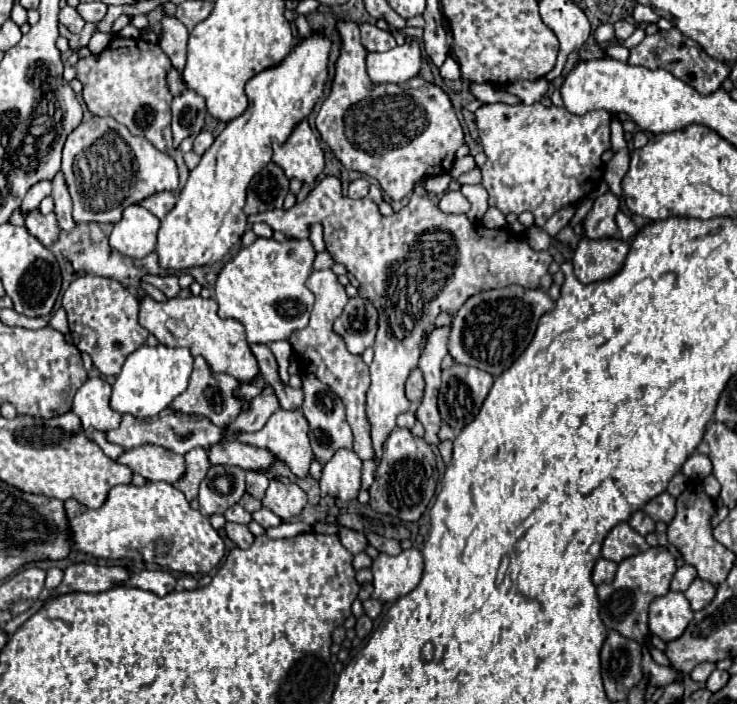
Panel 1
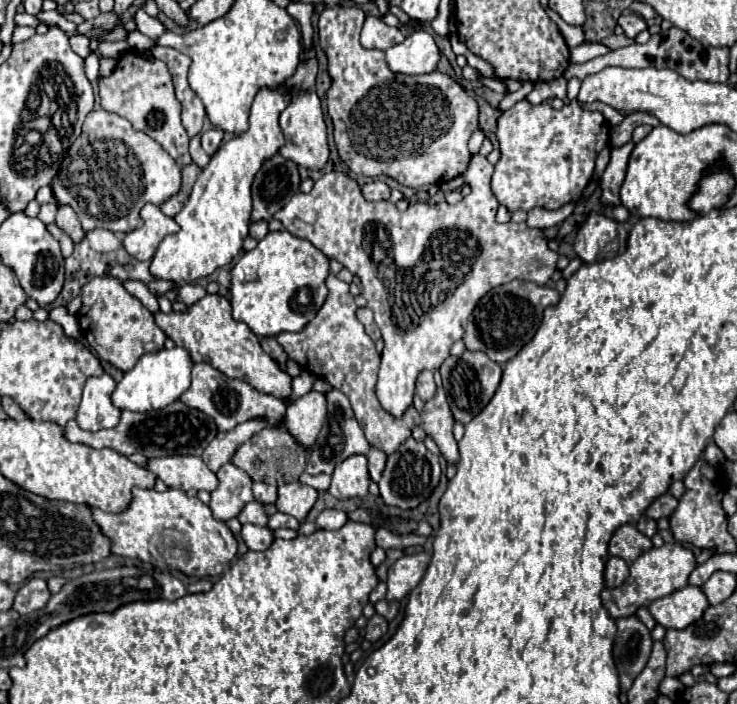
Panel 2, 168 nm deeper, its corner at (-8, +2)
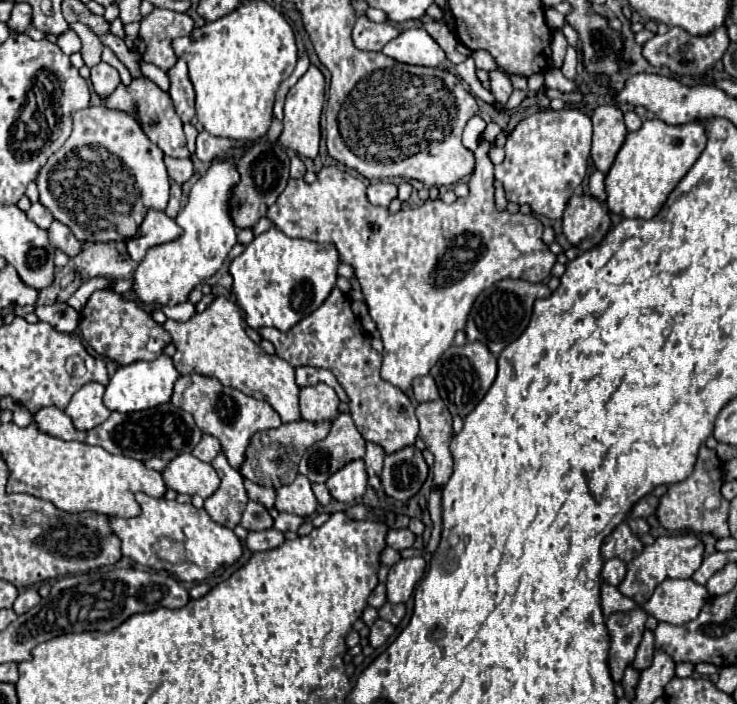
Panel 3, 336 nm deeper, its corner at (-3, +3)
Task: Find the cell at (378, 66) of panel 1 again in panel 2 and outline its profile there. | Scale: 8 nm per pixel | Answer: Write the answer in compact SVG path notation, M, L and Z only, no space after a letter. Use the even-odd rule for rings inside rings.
M415 29L403 43L385 51L387 65L393 73L421 75L435 71L439 63L439 49L425 29Z

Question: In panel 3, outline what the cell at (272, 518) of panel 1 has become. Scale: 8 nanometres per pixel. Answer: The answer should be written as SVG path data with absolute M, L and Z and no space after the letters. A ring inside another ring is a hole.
M282 512L282 514L276 518L274 528L280 530L280 532L286 532L286 530L296 532L302 522L304 522L304 518L300 518L300 516L296 516L296 514L284 514L284 512Z

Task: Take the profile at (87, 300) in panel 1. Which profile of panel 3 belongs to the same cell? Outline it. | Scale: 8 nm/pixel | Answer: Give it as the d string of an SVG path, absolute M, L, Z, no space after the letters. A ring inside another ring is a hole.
M96 290L90 296L88 304L80 312L80 326L84 340L100 356L110 358L120 366L132 364L136 360L155 360L163 353L166 344L170 344L170 334L160 324L156 324L150 314L146 314L136 302L128 302L110 290Z

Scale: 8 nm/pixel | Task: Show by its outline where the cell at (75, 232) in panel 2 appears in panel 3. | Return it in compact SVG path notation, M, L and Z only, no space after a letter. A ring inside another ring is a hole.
M56 220L48 228L48 236L50 236L50 244L54 248L58 248L60 252L64 252L66 256L70 256L70 258L80 254L80 250L82 250L82 244L74 238L70 228L66 228L64 224L58 224Z

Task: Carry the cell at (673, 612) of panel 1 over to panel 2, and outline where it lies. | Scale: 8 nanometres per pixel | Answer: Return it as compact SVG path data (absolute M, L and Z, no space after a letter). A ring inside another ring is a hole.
M687 585L667 597L661 597L649 605L649 613L665 629L685 629L695 623L709 607L699 587Z

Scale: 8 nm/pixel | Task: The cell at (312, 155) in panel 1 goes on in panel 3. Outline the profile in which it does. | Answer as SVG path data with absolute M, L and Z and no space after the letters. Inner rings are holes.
M310 64L306 74L290 88L284 104L284 132L280 136L280 142L296 150L302 158L316 158L318 156L318 142L320 142L320 114L324 106L324 74Z

